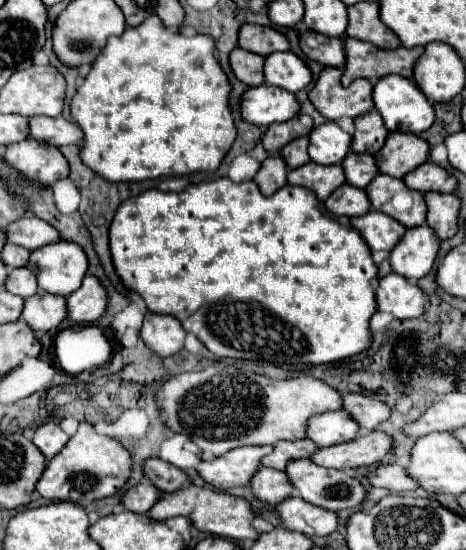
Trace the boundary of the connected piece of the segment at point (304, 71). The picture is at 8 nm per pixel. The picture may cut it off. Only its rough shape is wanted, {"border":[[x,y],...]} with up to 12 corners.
{"border":[[292,51],[268,55],[268,85],[290,93],[312,81],[312,71]]}

